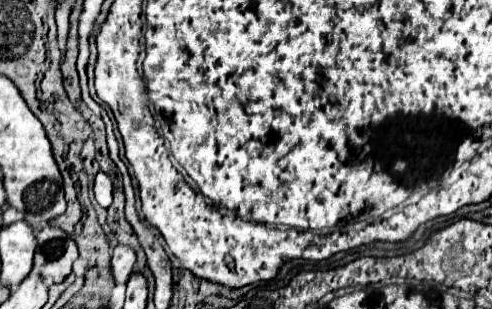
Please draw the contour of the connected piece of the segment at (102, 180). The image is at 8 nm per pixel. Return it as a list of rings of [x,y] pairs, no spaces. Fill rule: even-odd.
[[[101,171],[97,173],[93,191],[95,191],[95,199],[97,199],[97,203],[101,207],[109,207],[111,205],[111,201],[113,201],[113,183],[105,173],[101,173]]]

